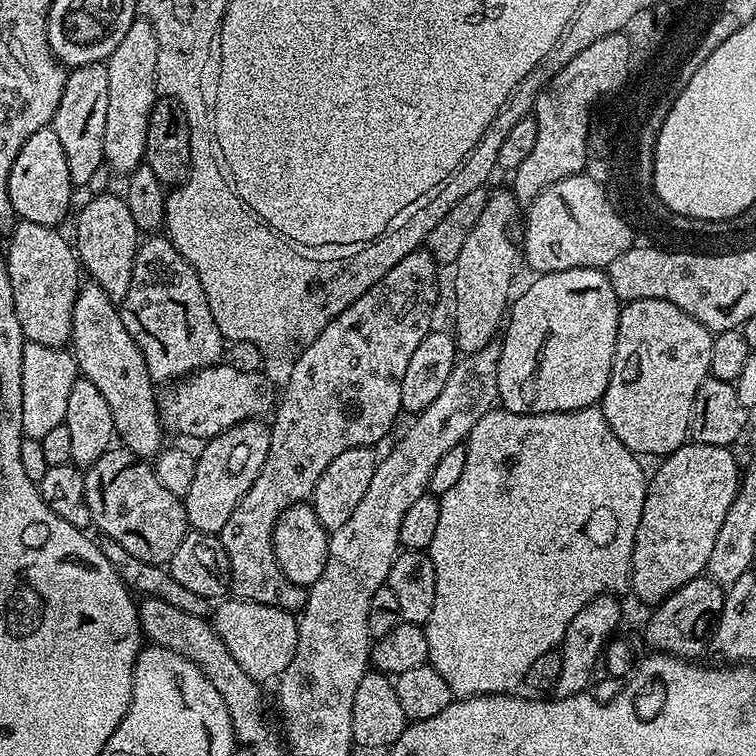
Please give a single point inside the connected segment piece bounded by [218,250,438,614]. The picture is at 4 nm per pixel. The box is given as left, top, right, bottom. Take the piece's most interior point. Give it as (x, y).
(345, 389)

